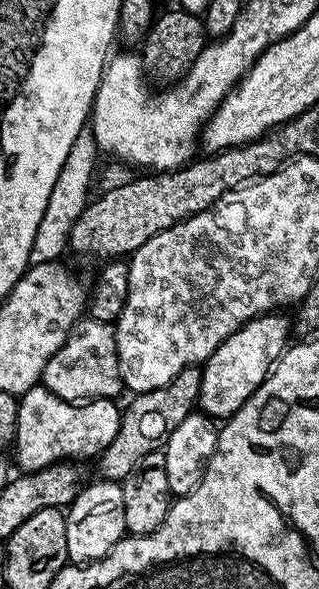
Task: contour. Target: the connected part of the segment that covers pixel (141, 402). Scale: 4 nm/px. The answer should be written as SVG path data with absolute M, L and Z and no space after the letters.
M190 366L181 371L169 384L144 394L135 394L132 402L122 407L117 436L113 436L113 444L109 444L98 455L100 479L122 483L135 470L142 458L162 451L166 446L173 428L185 420L196 409L201 388L202 369Z

